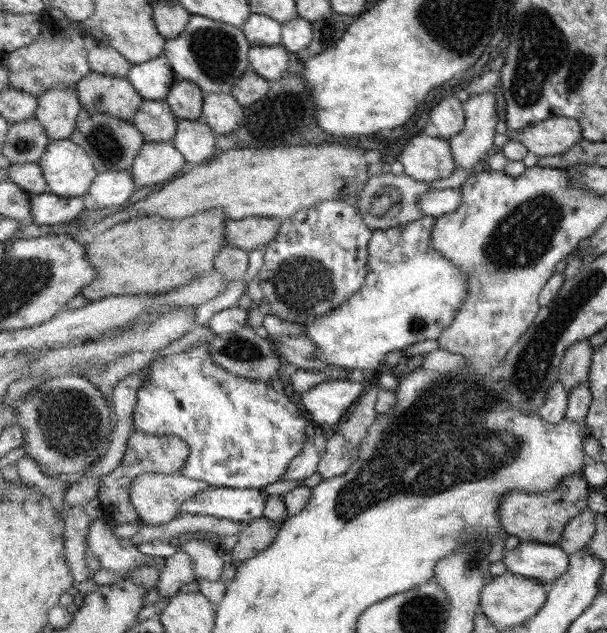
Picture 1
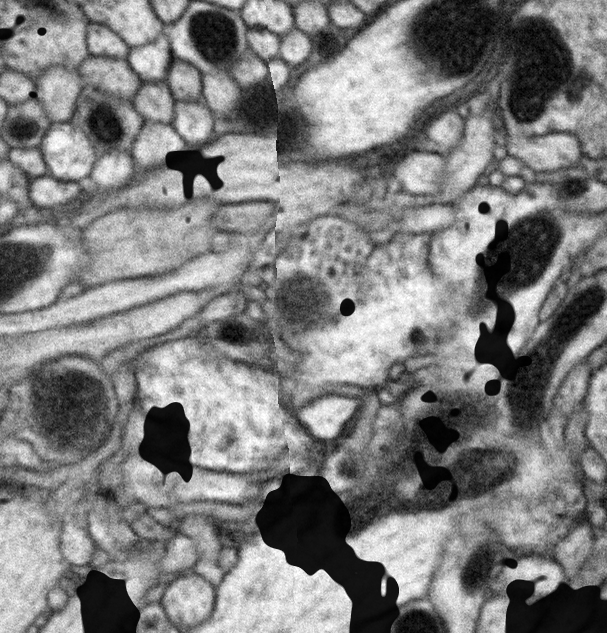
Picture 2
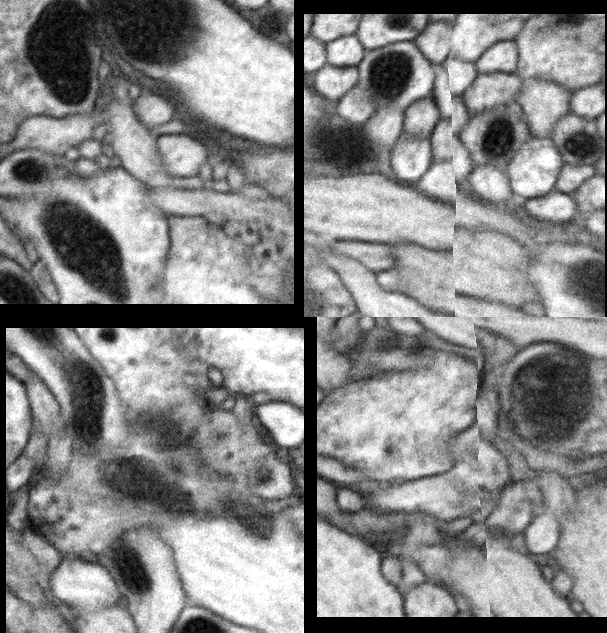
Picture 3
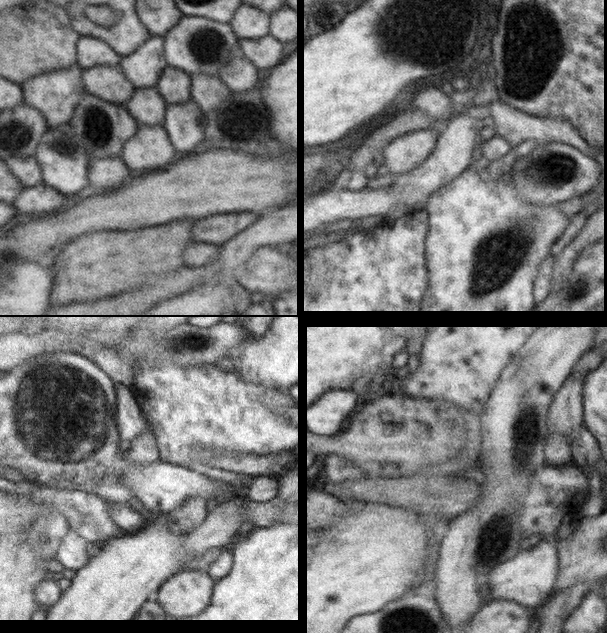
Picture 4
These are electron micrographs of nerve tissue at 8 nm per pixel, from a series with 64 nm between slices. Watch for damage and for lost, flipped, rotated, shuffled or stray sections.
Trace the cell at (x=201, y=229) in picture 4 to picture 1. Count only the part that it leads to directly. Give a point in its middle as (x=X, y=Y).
(x=253, y=233)

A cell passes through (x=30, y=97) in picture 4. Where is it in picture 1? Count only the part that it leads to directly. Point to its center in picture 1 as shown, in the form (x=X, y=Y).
(x=56, y=112)

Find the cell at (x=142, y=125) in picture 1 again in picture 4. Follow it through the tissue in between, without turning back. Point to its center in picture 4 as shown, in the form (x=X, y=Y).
(x=147, y=105)

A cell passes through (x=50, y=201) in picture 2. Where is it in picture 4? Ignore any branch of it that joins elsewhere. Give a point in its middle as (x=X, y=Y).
(x=43, y=199)

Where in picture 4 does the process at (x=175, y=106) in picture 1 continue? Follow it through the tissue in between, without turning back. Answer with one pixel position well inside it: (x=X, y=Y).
(x=175, y=86)

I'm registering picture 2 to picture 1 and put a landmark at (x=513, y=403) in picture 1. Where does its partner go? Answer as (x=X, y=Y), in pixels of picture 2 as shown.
(x=513, y=418)

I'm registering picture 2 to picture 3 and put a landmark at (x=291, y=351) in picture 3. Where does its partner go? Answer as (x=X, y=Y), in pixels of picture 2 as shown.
(x=321, y=344)

